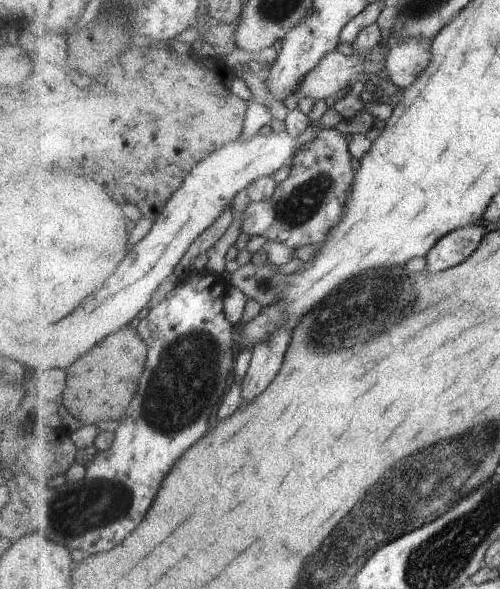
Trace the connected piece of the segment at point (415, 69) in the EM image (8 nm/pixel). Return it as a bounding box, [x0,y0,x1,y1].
[387,38,434,88]

